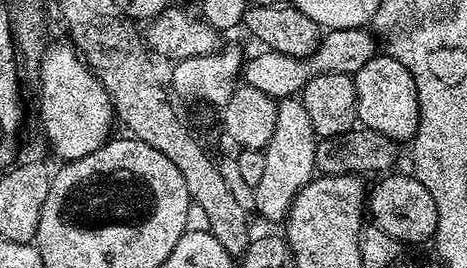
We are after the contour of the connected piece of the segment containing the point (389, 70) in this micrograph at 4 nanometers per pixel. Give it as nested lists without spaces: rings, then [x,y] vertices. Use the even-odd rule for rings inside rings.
[[[377,54],[353,73],[353,79],[357,90],[358,123],[369,130],[377,130],[377,134],[385,134],[390,140],[410,142],[419,128],[419,103],[413,74],[409,74],[397,58]]]

